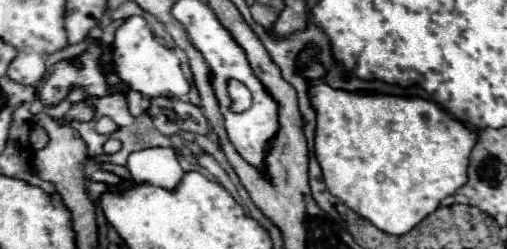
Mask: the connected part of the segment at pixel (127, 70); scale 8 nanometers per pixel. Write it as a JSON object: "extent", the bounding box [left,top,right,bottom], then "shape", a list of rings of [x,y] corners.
{"extent":[112,17,178,99],"shape":[[[128,17],[124,25],[116,31],[116,39],[112,45],[112,63],[114,63],[116,75],[124,81],[128,89],[138,91],[150,99],[176,97],[172,91],[174,61],[178,67],[178,59],[174,57],[174,53],[150,31],[144,17]]]}

